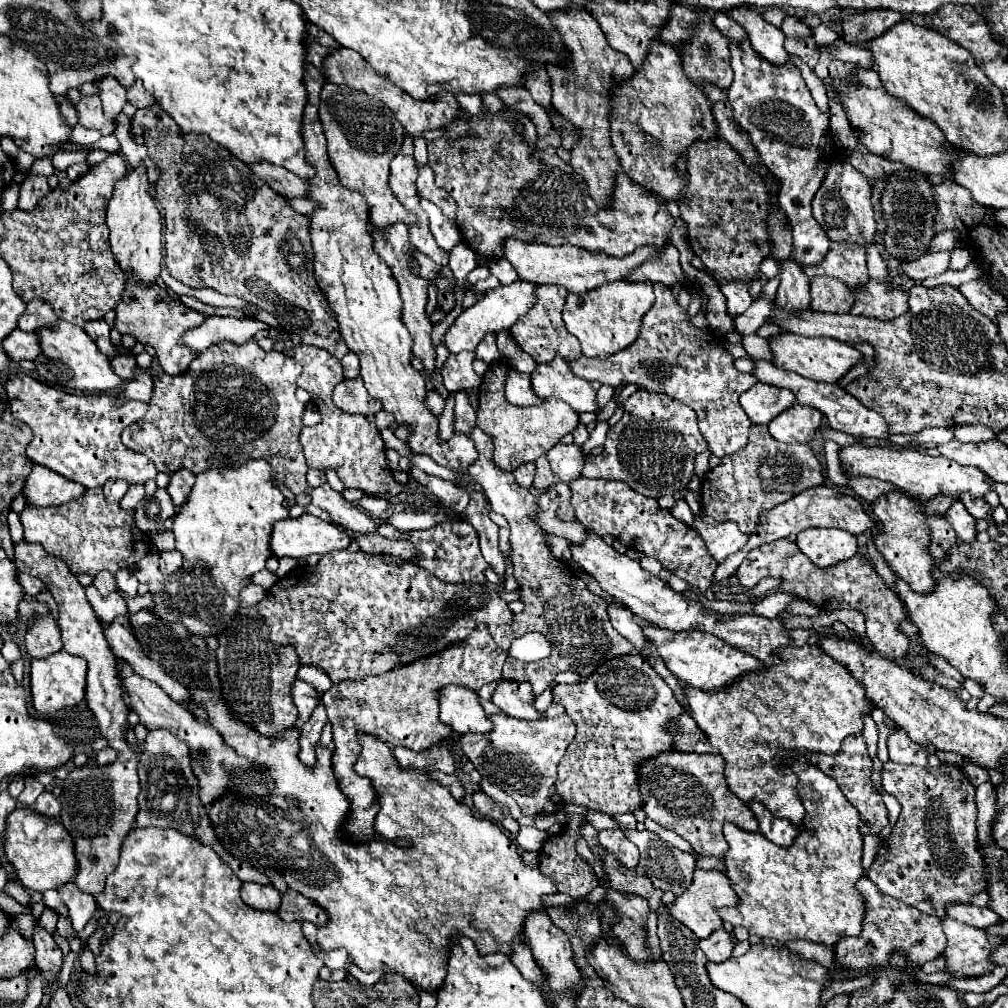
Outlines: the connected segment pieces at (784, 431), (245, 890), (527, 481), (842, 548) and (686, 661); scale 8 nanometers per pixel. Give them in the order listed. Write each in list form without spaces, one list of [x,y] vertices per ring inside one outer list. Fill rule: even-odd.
[[[797,403],[769,423],[769,433],[781,443],[807,443],[813,439],[819,423],[821,413],[817,409]]]
[[[243,883],[241,885],[241,899],[261,911],[277,913],[281,905],[281,893],[273,885],[259,885],[259,883]]]
[[[535,463],[517,467],[517,471],[513,471],[513,475],[515,475],[517,485],[521,485],[525,489],[531,489],[531,483],[533,483],[533,477],[535,477]]]
[[[805,529],[795,543],[817,567],[837,565],[857,553],[857,539],[841,529]]]
[[[645,627],[643,629],[645,637],[649,637],[661,659],[665,661],[667,669],[681,681],[687,683],[691,687],[697,687],[701,691],[719,691],[725,689],[729,683],[733,683],[737,677],[745,675],[745,673],[755,673],[763,669],[763,663],[757,661],[755,657],[751,657],[749,653],[737,649],[737,647],[729,647],[729,643],[721,643],[719,637],[715,635],[707,635],[705,631],[665,631],[659,627]],[[697,647],[699,647],[699,655],[697,655]]]

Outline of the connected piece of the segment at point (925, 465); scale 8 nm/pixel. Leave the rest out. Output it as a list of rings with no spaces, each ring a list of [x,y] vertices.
[[[849,445],[839,451],[841,459],[845,459],[845,467],[849,471],[857,471],[857,475],[869,475],[881,481],[889,481],[891,485],[903,489],[911,497],[919,499],[921,503],[929,503],[931,499],[943,495],[943,497],[957,497],[961,493],[969,493],[971,497],[985,497],[991,491],[991,485],[987,483],[987,475],[979,467],[965,467],[959,463],[953,463],[945,457],[931,457],[923,455],[915,449],[881,449],[881,447],[863,447],[863,445]]]

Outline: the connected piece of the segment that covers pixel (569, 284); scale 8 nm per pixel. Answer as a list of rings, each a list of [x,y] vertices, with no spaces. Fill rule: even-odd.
[[[513,237],[503,239],[503,257],[513,265],[519,279],[529,281],[533,285],[559,285],[571,293],[585,293],[593,287],[599,287],[601,283],[625,279],[625,275],[629,275],[633,267],[639,267],[645,259],[651,259],[657,253],[659,251],[653,251],[653,247],[641,247],[641,251],[635,251],[625,259],[613,259],[609,255],[591,255],[589,251],[573,245],[551,247],[545,243],[529,243]]]

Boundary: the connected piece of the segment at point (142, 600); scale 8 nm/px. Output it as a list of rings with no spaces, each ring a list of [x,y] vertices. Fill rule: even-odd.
[[[120,592],[125,597],[125,601],[127,601],[127,613],[129,615],[135,615],[137,611],[141,611],[141,609],[145,609],[145,607],[149,607],[151,605],[151,601],[153,601],[153,597],[147,593],[147,595],[143,595],[143,597],[139,597],[139,595],[135,595],[135,597],[129,597],[122,592]]]

